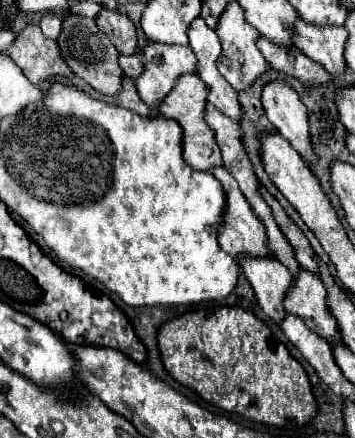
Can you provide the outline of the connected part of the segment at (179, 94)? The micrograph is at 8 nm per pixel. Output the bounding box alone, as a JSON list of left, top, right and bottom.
[158,75,222,171]

